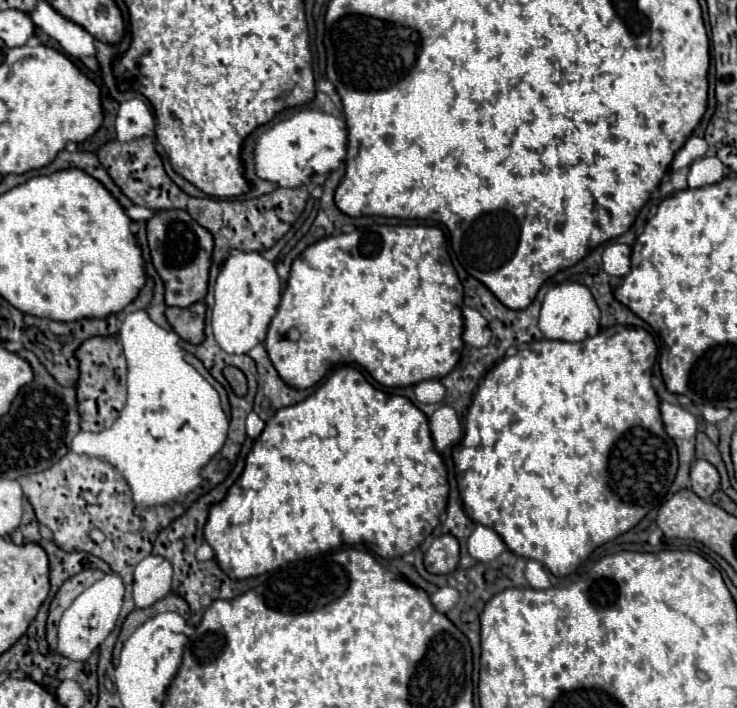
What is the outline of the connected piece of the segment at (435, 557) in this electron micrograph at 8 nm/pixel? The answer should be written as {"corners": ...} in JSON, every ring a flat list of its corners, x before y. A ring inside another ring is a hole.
{"corners":[[453,535,437,537,425,553,429,573,451,573,459,563,459,541]]}

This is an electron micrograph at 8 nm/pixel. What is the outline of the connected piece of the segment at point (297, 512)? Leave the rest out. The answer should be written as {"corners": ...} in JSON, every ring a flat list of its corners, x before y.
{"corners":[[339,367,333,371,327,381,307,399,301,403,295,403,293,407,283,407,273,415,263,433,257,437,253,443,245,469,237,483,229,489,227,497,213,505,209,511,209,519,205,523,205,541,213,547,215,559,219,567,231,577,231,579,247,579,255,575,263,575,267,571,273,571,285,563,299,561,317,553,325,553,331,549,343,547,353,547,353,545,377,545,377,555,381,557,403,557,405,553,413,551,423,543,423,539,439,525,441,513,447,509,447,495,449,495,449,485,447,485,447,471,441,461,441,455,435,451,431,431,429,431,429,419,423,411,419,411,407,397,401,395,387,395,385,391,373,387,365,375,357,367]]}

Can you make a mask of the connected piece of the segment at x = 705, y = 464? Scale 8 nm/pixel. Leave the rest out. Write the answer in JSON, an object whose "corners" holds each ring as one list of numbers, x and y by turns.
{"corners":[[697,459,691,467,691,489,705,501,711,499,711,495,721,487,719,471,705,459]]}

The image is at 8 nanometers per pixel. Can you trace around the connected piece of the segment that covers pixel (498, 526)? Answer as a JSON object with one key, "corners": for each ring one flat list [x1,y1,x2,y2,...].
{"corners":[[613,325,601,329,599,335,589,337,581,343,539,339,529,343,527,349,517,351,513,357,507,357,501,363,497,363,485,375,473,397,473,403,465,419,465,435,461,439,463,445,453,447,459,491,467,515,481,525,493,527,515,555,543,563,555,577,565,577,573,573,597,547,633,529,651,509,663,503,677,473,677,449,673,439,665,433,659,413,659,399,651,385,651,371,655,359,657,359,657,345,649,331,627,325]]}

